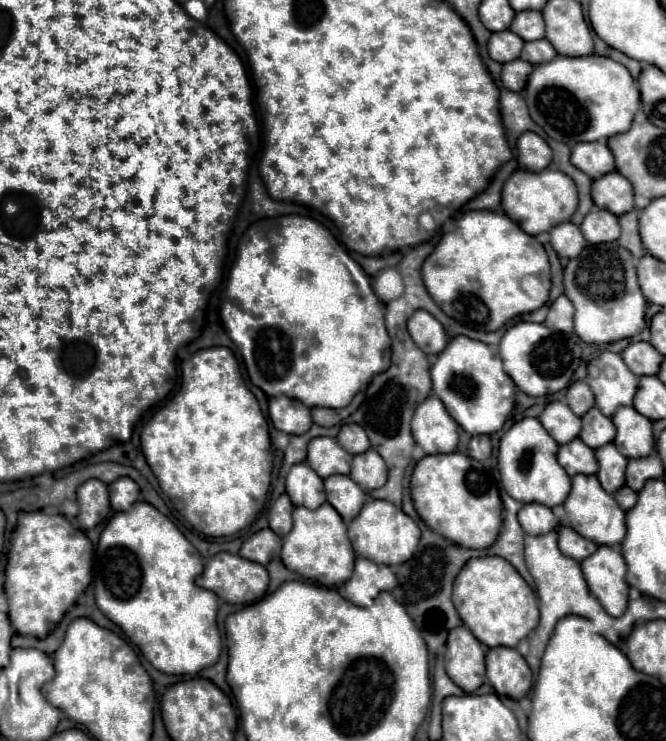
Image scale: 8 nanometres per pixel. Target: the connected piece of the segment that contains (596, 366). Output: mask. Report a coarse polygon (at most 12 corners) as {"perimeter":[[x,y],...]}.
{"perimeter":[[620,354],[588,362],[588,386],[602,414],[632,406],[638,376]]}

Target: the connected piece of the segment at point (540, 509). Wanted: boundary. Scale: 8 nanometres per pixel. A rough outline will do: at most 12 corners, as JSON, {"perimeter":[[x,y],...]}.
{"perimeter":[[524,504],[518,520],[526,534],[548,534],[558,524],[552,510]]}

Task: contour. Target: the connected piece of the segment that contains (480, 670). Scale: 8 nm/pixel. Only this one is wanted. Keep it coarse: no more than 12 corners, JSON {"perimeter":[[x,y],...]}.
{"perimeter":[[466,626],[448,634],[446,674],[464,692],[484,682],[484,648]]}

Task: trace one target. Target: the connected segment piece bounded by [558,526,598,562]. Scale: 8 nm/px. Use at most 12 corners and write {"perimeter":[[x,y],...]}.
{"perimeter":[[570,526],[560,528],[558,546],[562,554],[584,560],[596,542],[582,538]]}

